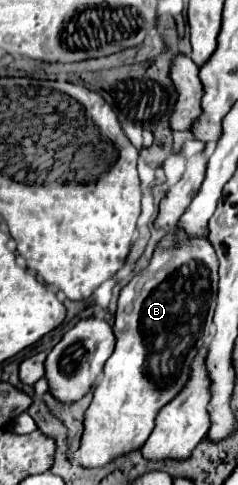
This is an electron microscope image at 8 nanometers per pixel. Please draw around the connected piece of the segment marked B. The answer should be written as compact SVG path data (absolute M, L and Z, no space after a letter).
M206 237L186 239L180 249L172 247L172 239L164 239L150 261L120 293L116 309L116 349L104 365L104 373L94 389L94 399L84 413L84 433L76 463L84 469L104 467L106 463L138 451L154 429L158 411L170 403L190 379L190 363L198 355L200 347L210 341L214 325L214 299L218 293L218 257Z

